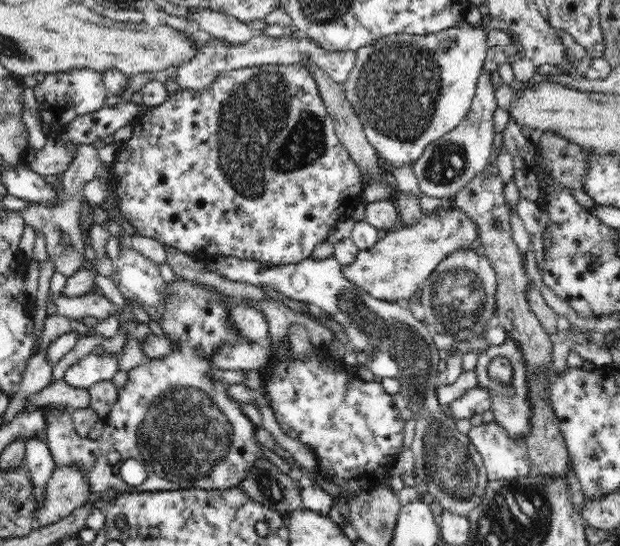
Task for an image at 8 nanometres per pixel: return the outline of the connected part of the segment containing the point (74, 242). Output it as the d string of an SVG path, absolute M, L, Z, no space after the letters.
M76 145L75 147L73 163L62 173L62 185L58 186L63 187L59 193L60 204L50 207L47 204L45 206L45 204L22 201L28 208L17 211L25 224L33 227L36 234L45 235L48 259L54 261L55 271L67 277L86 267L91 257L89 242L85 231L82 230L83 225L81 225L79 215L82 202L85 201L83 187L85 187L85 183L96 178L97 170L102 165L97 145Z

